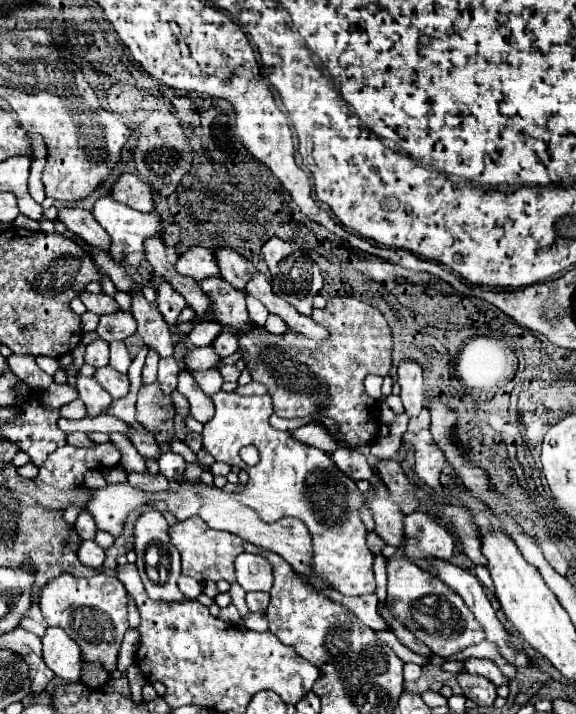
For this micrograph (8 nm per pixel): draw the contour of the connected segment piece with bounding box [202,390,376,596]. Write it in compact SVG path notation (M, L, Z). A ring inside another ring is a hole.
M220 390L218 394L212 396L212 402L216 406L216 414L210 422L206 422L202 438L204 438L204 450L210 452L218 462L226 462L230 466L240 466L242 470L248 472L250 480L244 486L244 490L238 494L238 500L252 508L264 522L276 522L286 516L300 518L306 528L312 534L312 572L318 580L326 582L328 588L338 590L346 596L362 596L362 594L372 594L376 584L374 584L374 554L366 546L366 528L360 520L360 508L366 504L366 496L356 488L356 482L346 478L334 462L330 462L330 456L318 448L306 446L294 438L290 438L288 432L278 432L268 424L268 418L272 414L272 400L268 394L264 396L236 396L232 392ZM244 446L254 446L260 452L260 462L254 466L248 466L240 458L240 450Z

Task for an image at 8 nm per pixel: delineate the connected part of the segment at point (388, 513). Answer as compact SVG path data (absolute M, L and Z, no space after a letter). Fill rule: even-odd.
M372 496L368 502L368 508L372 510L376 528L374 532L386 540L386 544L398 546L398 538L404 534L404 514L400 512L398 504L394 504L388 496Z

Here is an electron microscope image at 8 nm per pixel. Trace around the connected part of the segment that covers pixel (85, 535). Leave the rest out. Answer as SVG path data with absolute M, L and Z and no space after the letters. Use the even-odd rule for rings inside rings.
M82 510L82 512L78 514L78 520L76 520L76 524L74 524L74 530L80 534L82 540L94 538L96 532L98 532L98 528L96 528L96 524L94 524L94 518L92 518L86 510Z

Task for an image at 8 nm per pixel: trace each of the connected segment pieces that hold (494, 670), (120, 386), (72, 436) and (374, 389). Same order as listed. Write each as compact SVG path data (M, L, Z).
M470 658L466 662L466 670L472 672L472 674L480 674L484 678L488 678L490 682L494 682L496 686L500 684L510 684L510 680L500 672L500 668L492 662L492 660L486 660L486 658Z
M112 366L96 368L94 380L96 380L112 398L122 398L122 396L126 396L126 394L128 394L128 388L130 388L128 376L116 372Z
M68 432L66 434L67 438L67 444L74 446L74 447L90 447L94 445L94 442L92 442L86 435L86 433L83 432Z
M368 375L364 380L364 386L366 393L374 398L374 400L380 400L382 396L381 386L383 378L377 375Z

